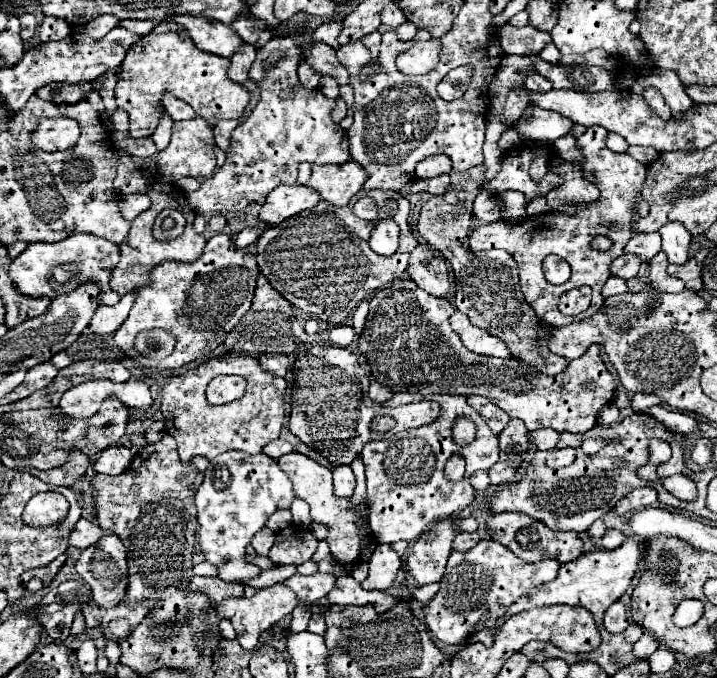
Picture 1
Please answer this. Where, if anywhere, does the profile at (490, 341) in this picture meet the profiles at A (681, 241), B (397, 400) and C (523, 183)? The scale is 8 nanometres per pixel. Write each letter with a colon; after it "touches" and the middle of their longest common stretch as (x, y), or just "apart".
A: apart
B: apart
C: apart

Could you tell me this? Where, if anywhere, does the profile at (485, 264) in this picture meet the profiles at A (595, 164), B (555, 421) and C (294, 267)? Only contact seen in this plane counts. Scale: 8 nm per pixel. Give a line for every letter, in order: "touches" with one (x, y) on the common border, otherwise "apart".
A: touches (518, 278)
B: touches (538, 369)
C: touches (416, 233)

